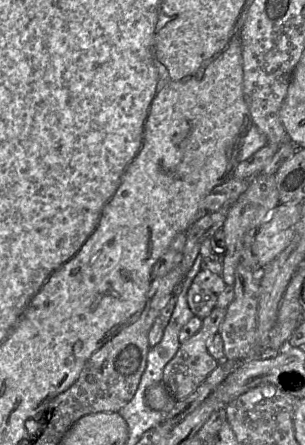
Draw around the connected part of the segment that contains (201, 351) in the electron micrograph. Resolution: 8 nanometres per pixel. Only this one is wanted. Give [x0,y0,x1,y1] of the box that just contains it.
[162,307,226,401]

